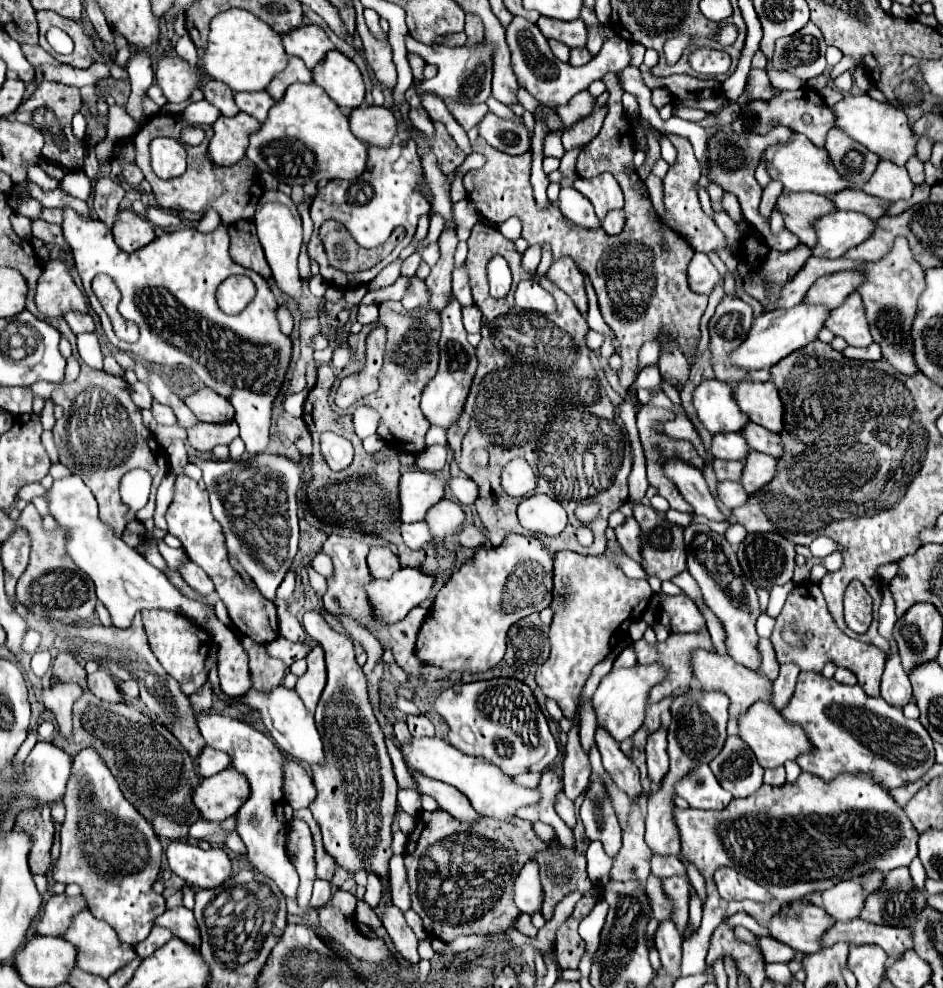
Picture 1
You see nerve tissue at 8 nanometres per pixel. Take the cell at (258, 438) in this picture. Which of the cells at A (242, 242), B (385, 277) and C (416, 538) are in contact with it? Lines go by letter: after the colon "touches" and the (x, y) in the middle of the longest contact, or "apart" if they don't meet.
A: touches (238, 263)
B: apart
C: apart

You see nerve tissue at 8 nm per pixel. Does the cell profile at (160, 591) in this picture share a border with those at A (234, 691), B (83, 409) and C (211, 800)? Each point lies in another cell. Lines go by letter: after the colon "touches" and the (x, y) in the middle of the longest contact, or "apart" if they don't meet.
A: touches (206, 619)
B: touches (97, 504)
C: apart

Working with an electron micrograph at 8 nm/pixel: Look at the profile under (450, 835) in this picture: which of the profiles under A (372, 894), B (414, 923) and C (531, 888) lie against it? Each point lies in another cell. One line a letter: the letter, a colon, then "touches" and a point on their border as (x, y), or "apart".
A: apart
B: touches (422, 922)
C: touches (514, 881)

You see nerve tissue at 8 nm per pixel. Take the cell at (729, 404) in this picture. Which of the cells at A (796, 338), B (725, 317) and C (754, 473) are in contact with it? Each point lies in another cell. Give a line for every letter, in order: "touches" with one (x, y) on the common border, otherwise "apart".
A: apart
B: touches (724, 381)
C: apart

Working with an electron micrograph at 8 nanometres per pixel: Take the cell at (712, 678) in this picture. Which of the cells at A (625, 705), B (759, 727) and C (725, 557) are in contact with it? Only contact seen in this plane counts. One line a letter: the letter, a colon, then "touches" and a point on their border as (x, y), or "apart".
A: apart
B: touches (753, 703)
C: touches (740, 663)

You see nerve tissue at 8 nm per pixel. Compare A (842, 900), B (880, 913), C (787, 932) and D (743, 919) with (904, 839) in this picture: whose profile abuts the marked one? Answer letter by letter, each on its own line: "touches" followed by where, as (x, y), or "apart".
A: touches (838, 883)
B: touches (897, 867)
C: touches (773, 915)
D: touches (757, 921)

